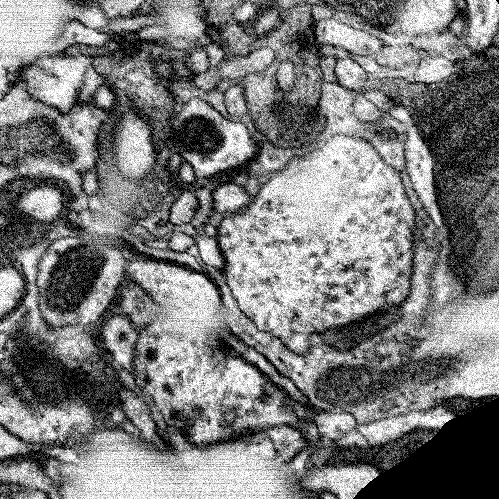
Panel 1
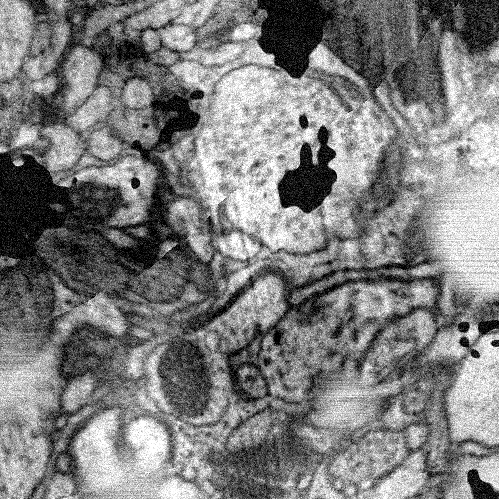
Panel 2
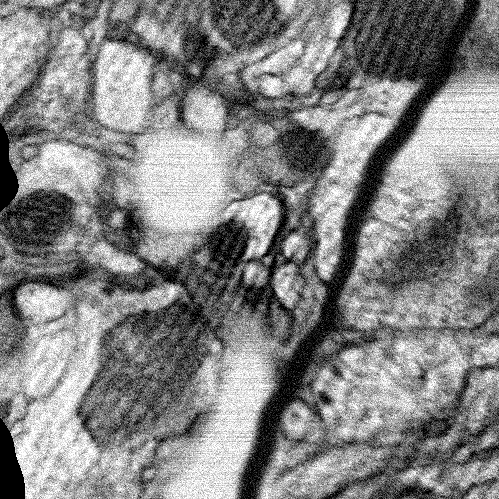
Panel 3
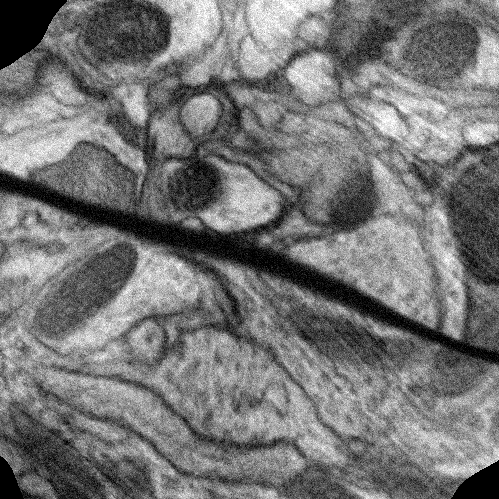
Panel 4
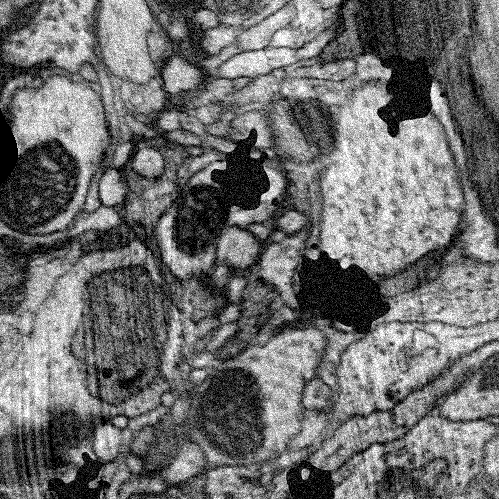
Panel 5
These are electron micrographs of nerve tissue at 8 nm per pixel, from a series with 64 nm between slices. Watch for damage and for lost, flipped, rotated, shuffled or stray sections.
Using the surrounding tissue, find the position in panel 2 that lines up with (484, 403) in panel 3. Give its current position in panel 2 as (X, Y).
(388, 352)

